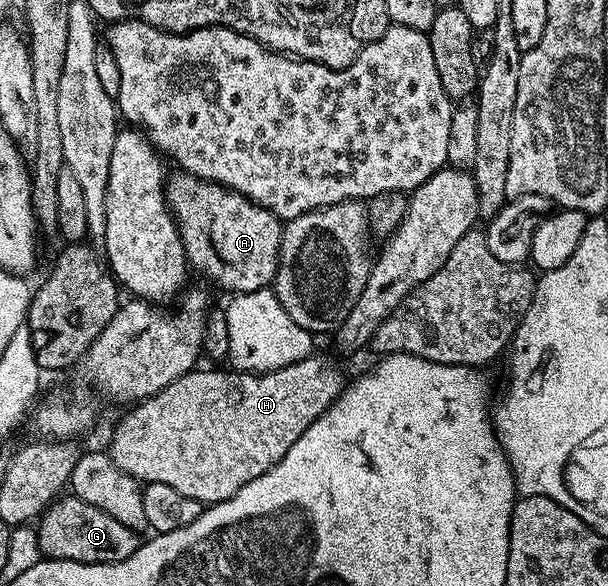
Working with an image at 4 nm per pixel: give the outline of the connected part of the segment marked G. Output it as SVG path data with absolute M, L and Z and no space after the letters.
M73 494L55 499L42 512L36 529L41 555L54 562L71 560L85 564L111 564L136 554L140 543L139 533L116 522L112 514L104 514L104 510L96 510L96 506L84 502Z

